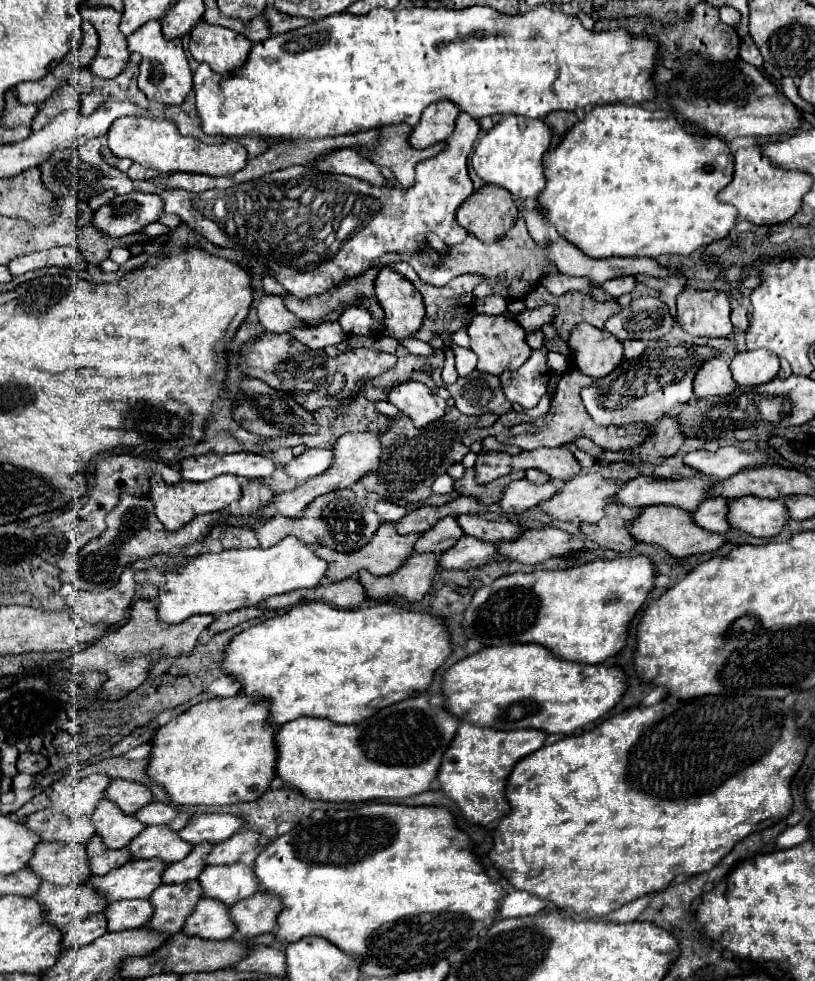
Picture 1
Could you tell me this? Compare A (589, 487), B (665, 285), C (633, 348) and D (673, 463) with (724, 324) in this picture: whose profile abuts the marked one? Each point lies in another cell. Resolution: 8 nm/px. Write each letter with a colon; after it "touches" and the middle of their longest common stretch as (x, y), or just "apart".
A: apart
B: touches (675, 302)
C: apart
D: apart

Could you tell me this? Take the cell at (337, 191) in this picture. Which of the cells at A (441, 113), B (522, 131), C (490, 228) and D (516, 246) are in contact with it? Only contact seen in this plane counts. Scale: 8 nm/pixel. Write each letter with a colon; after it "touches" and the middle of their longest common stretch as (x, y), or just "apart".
A: touches (454, 126)
B: touches (474, 144)
C: touches (456, 213)
D: touches (457, 244)

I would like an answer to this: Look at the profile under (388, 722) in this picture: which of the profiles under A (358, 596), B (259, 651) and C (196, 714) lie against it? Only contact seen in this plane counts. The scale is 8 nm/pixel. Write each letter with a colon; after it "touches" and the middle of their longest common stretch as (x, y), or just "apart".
A: apart
B: touches (350, 723)
C: touches (276, 751)

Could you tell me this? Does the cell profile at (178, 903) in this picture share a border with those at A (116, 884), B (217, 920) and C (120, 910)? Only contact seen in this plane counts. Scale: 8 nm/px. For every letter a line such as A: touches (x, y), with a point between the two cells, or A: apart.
A: touches (155, 890)
B: touches (190, 913)
C: touches (152, 911)

